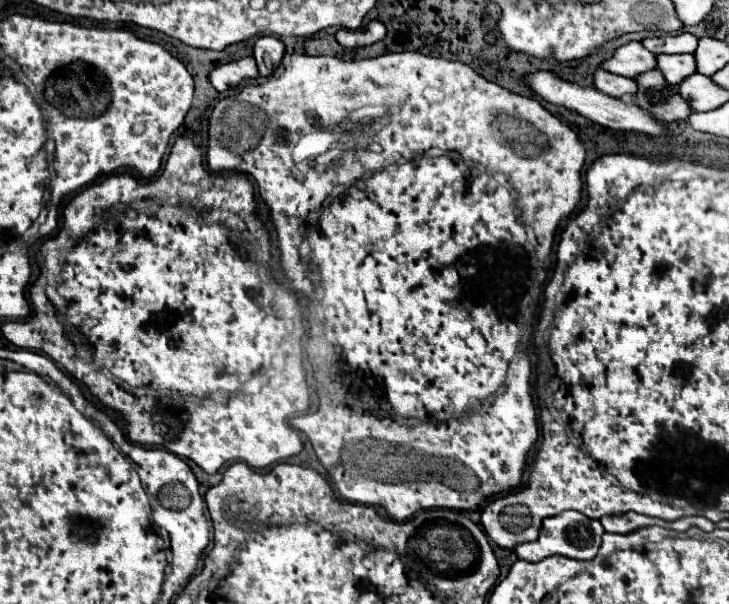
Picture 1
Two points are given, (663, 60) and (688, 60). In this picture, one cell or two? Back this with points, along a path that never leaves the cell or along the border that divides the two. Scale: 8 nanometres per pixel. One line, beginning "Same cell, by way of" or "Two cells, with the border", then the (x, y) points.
Same cell, by way of (684, 69)

